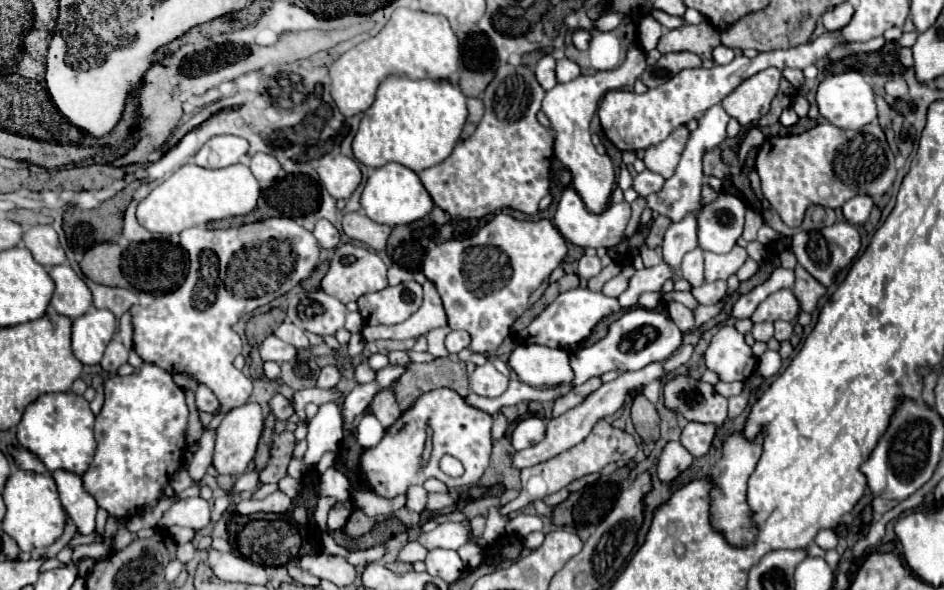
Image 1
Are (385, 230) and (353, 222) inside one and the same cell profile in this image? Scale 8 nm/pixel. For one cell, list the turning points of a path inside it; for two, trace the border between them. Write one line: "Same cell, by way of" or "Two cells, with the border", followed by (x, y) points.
Same cell, by way of (370, 228)

